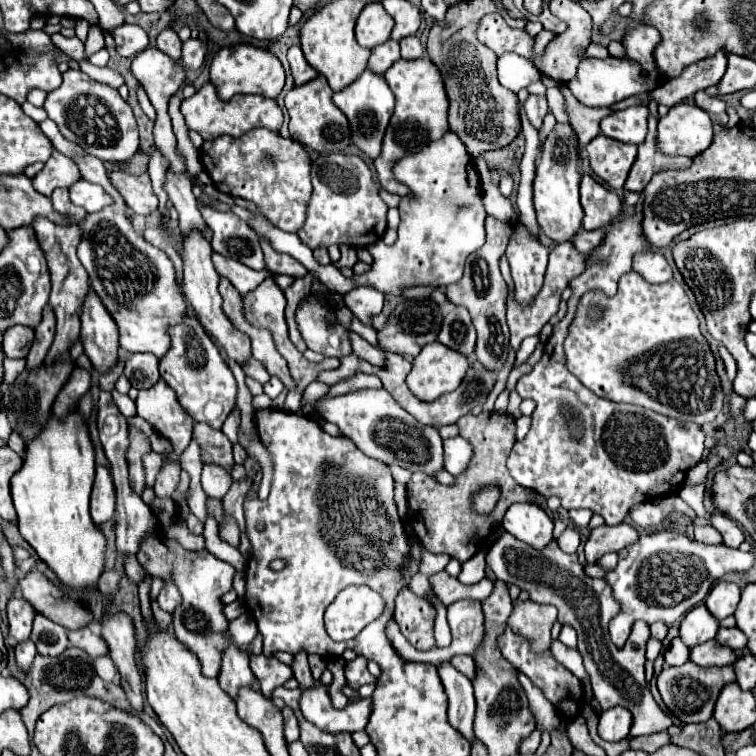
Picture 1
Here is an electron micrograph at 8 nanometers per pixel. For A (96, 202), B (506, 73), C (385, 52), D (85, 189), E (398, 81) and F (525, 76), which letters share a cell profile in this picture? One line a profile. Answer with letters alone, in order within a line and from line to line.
A D
B F
C
E

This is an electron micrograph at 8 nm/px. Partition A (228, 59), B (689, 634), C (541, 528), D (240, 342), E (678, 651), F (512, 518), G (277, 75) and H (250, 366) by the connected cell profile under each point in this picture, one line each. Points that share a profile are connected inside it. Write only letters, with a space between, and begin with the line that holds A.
A G
B
C F
D
E
H

